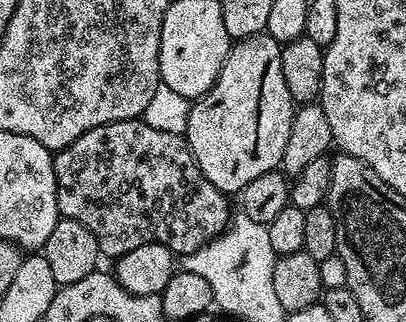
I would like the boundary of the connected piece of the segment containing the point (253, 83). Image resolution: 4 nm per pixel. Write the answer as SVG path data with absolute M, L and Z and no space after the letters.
M267 32L255 34L253 38L239 39L228 53L218 80L203 98L192 102L186 131L188 147L206 180L229 196L239 195L240 190L250 184L250 180L262 172L277 169L283 163L286 140L290 140L294 103L282 76L281 49L281 43L275 42Z

